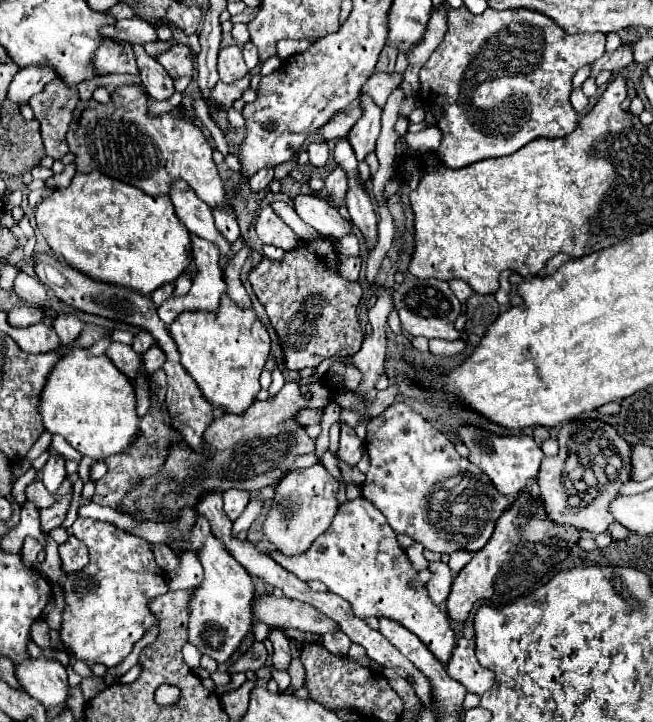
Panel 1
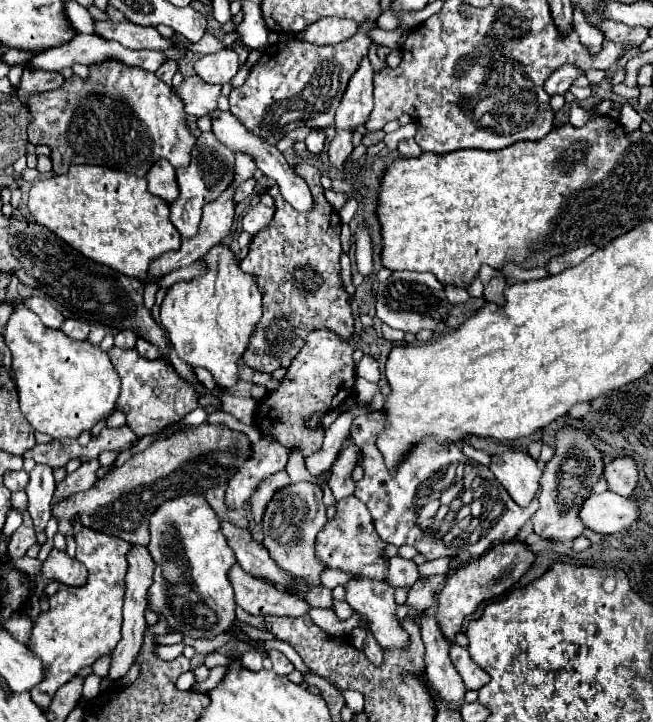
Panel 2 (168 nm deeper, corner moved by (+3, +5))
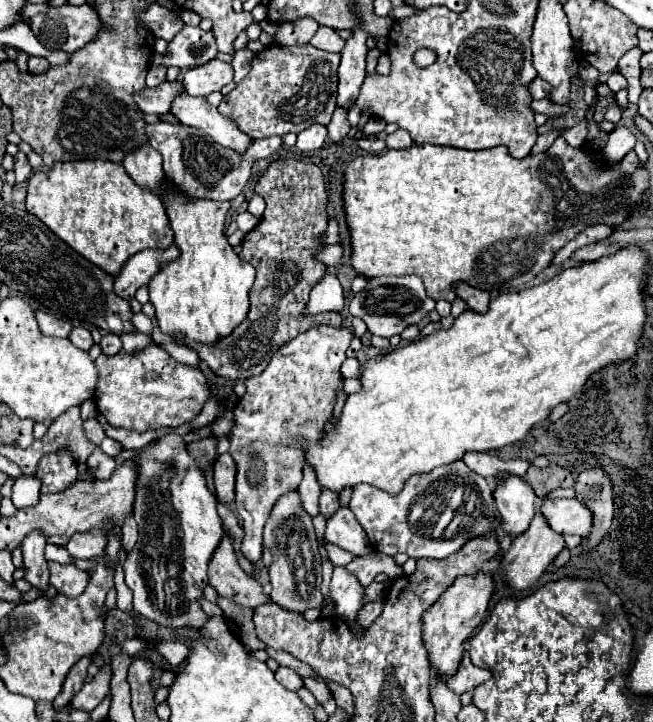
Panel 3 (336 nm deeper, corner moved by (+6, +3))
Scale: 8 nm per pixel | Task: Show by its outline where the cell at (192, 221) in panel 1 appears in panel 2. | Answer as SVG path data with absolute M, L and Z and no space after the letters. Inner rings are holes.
M159 161L159 165L153 165L147 171L147 187L153 195L165 199L165 201L175 201L179 191L177 191L177 181L175 181L175 167L169 161Z

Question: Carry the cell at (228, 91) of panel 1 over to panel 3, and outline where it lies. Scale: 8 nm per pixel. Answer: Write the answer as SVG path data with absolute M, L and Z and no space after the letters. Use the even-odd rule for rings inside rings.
M164 81L156 89L142 91L136 95L136 103L144 113L154 113L154 115L166 115L172 109L172 103L176 97L180 97L184 91L184 83L180 81Z

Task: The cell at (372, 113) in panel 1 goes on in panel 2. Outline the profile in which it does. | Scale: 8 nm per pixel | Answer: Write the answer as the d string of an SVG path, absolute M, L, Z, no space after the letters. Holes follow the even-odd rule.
M363 57L359 69L351 75L335 115L335 129L351 129L363 125L373 109L373 73L369 59Z

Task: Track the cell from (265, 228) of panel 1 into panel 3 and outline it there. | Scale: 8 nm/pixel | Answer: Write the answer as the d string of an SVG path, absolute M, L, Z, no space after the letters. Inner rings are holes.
M244 211L244 213L240 213L240 215L238 215L236 223L238 223L238 229L240 229L242 233L250 233L250 231L260 223L260 219L258 219L258 217L254 217L252 213Z

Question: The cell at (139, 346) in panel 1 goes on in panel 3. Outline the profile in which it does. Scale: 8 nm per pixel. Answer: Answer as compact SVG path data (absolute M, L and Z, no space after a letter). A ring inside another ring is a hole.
M106 333L100 341L100 347L106 355L116 355L120 349L122 349L122 341L120 341L120 335L114 335L114 333Z

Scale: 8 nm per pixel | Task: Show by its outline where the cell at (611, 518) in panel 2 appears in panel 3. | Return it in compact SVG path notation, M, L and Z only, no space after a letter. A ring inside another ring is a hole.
M556 499L540 505L542 515L548 519L556 533L588 537L594 525L594 513L578 499Z

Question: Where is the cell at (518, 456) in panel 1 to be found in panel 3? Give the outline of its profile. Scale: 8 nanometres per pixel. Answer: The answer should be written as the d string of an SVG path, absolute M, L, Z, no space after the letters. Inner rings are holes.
M496 475L494 479L494 499L496 507L500 511L500 517L504 517L504 531L514 537L526 531L526 527L532 521L534 515L534 501L538 499L532 485L518 475Z

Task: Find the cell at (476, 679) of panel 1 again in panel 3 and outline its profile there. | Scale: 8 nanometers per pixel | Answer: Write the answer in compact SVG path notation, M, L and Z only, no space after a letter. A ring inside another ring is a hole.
M464 653L460 667L454 675L446 675L446 683L452 691L456 691L458 695L462 693L472 693L480 683L488 681L492 677L492 673L488 673L486 669L480 669L476 665L472 665L470 657Z

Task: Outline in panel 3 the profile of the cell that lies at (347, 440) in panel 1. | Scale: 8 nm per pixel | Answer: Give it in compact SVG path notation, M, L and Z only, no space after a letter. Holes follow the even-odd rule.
M324 487L324 489L322 489L322 495L320 495L320 511L322 511L326 517L330 517L338 507L340 507L340 503L338 503L338 493Z

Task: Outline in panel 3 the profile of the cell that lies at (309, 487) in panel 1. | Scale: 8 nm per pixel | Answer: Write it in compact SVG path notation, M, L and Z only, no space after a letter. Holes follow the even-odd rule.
M290 491L282 495L270 511L270 517L264 525L264 547L274 555L272 565L268 567L270 583L272 583L272 601L280 603L292 611L306 611L322 605L320 585L322 585L322 561L318 555L316 533L312 525L312 517L304 511L302 499L298 491Z

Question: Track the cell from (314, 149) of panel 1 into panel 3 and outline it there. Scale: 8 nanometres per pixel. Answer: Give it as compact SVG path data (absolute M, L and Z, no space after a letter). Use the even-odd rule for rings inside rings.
M312 125L308 129L304 129L302 133L298 133L298 141L296 147L300 151L314 151L320 149L326 141L326 127L324 125Z

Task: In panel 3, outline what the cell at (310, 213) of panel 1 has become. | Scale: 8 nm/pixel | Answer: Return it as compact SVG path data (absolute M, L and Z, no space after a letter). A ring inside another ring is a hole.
M182 95L176 99L176 103L172 103L172 115L176 115L182 125L206 131L216 143L236 151L238 155L244 155L252 145L252 139L240 131L232 119L220 115L218 109L212 107L204 97Z

